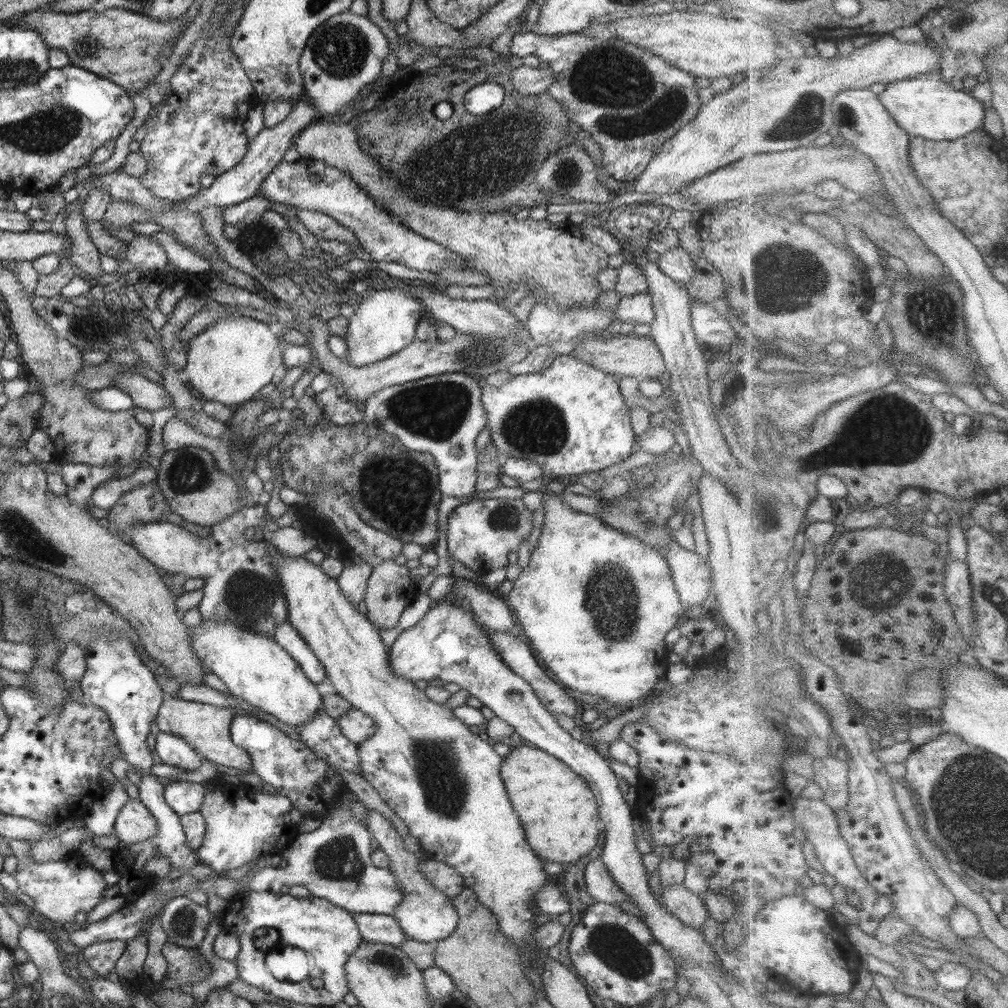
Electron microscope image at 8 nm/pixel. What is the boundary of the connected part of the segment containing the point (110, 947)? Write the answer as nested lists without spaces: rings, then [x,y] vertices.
[[[104,941],[83,948],[83,962],[79,966],[89,966],[90,970],[98,975],[110,978],[112,982],[119,980],[116,963],[122,953],[126,950],[128,941]]]

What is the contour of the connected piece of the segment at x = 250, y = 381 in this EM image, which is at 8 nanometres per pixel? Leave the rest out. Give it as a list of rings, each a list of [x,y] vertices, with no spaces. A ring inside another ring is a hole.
[[[242,315],[215,320],[204,332],[189,340],[187,363],[180,370],[186,385],[199,397],[239,406],[272,382],[274,370],[283,364],[282,344],[267,323]]]

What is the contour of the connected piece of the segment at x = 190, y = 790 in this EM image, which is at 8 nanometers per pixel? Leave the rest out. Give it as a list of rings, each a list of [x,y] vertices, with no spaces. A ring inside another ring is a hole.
[[[181,780],[166,783],[163,792],[166,804],[180,816],[186,813],[199,812],[204,795],[204,783]]]

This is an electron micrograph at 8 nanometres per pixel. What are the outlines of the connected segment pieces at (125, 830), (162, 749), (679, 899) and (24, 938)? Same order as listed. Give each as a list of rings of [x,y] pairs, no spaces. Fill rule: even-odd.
[[[128,799],[122,810],[119,810],[114,830],[120,841],[126,844],[138,844],[155,835],[157,822],[142,801]]]
[[[158,731],[153,751],[158,761],[188,772],[201,765],[201,755],[190,748],[183,738],[172,733]]]
[[[683,883],[662,886],[661,890],[663,905],[670,914],[690,928],[703,930],[710,916],[702,895],[692,893]]]
[[[23,926],[19,932],[18,944],[29,954],[29,960],[41,972],[39,979],[42,982],[44,998],[49,999],[55,994],[66,993],[91,1005],[96,1004],[84,982],[72,978],[64,971],[63,952],[58,950],[58,946],[44,930]]]

